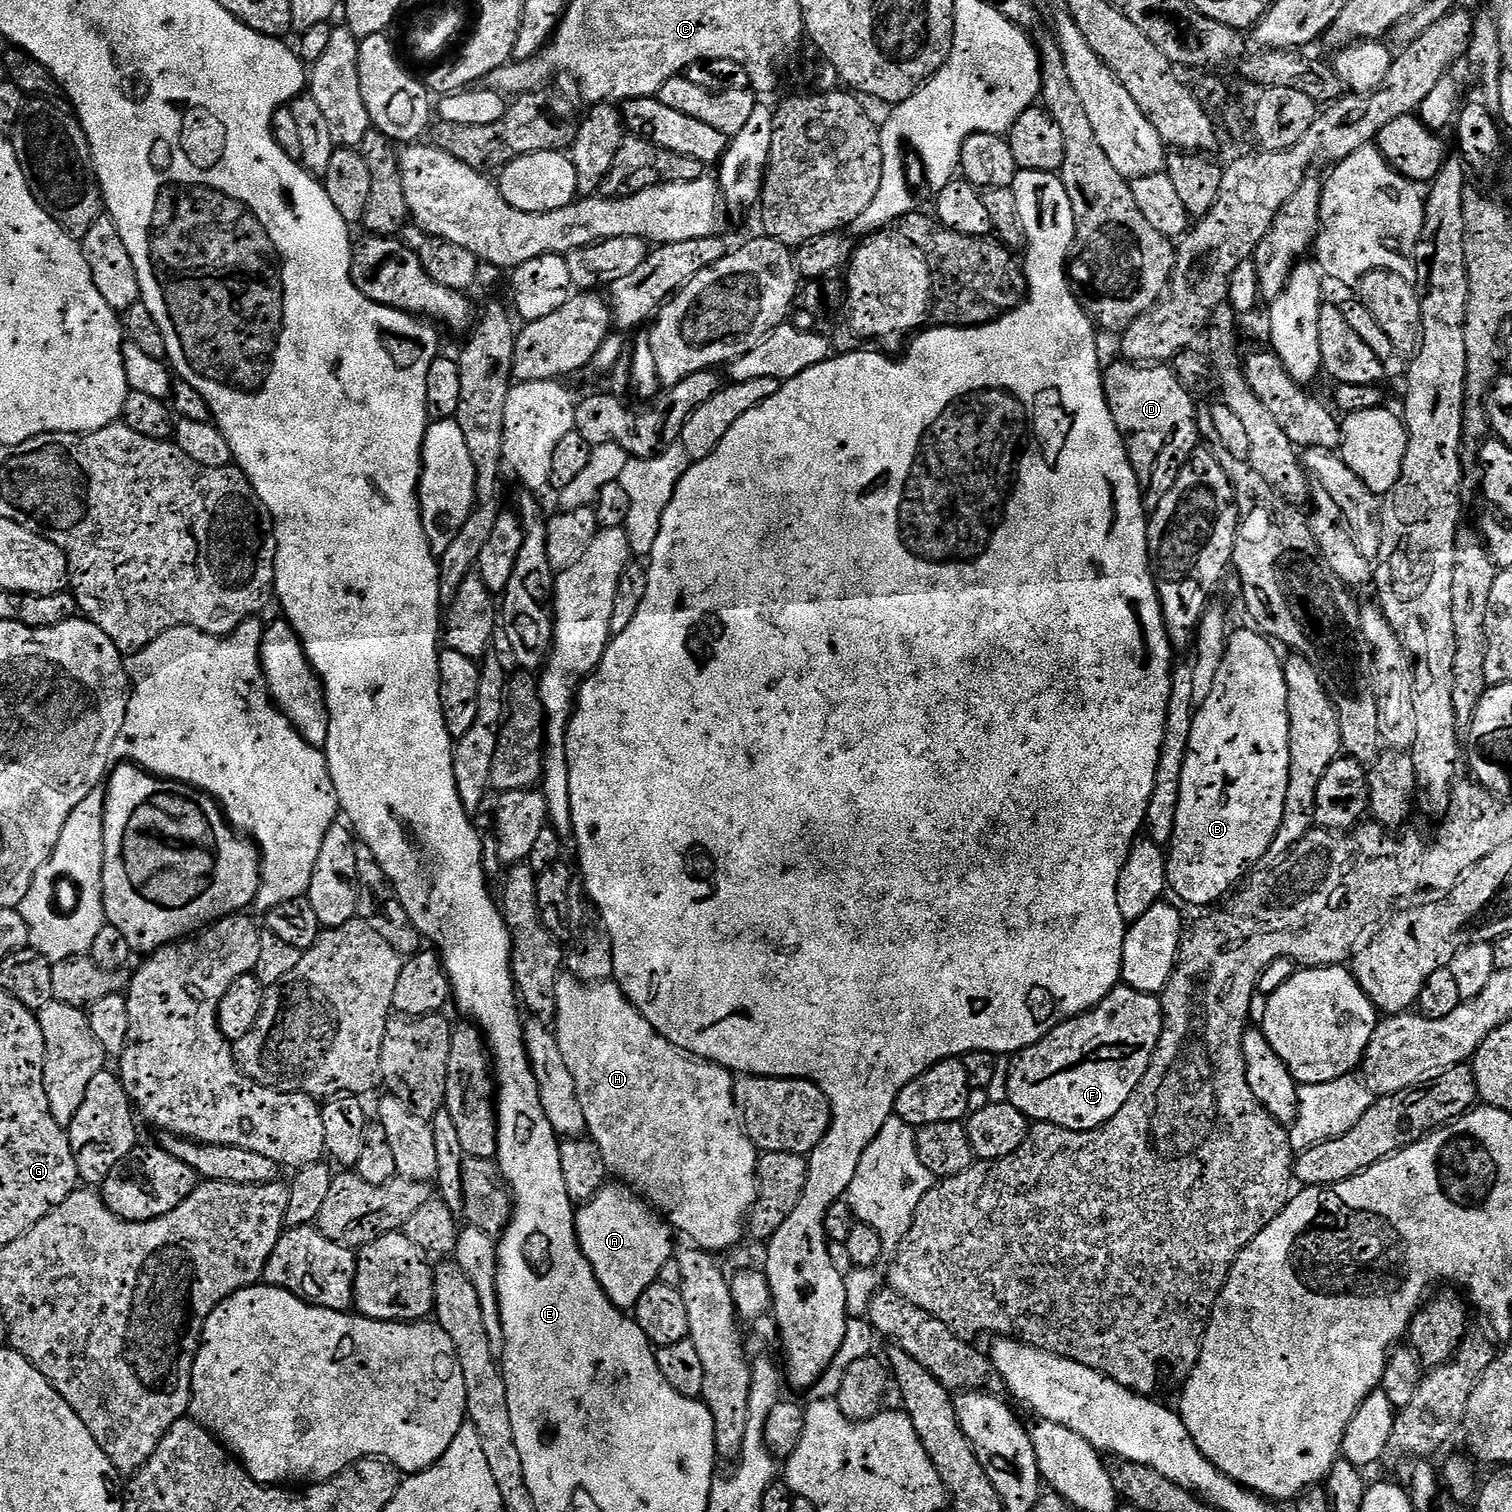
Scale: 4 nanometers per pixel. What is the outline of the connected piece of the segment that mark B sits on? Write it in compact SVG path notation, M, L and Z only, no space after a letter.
M1248 628L1242 629L1241 632L1233 631L1227 637L1227 655L1222 658L1210 696L1202 707L1195 709L1188 752L1185 754L1185 764L1182 766L1177 818L1174 822L1172 841L1166 848L1167 887L1172 892L1176 891L1177 898L1185 900L1188 904L1212 906L1223 901L1233 891L1234 886L1239 885L1259 865L1256 863L1264 855L1266 857L1269 855L1274 838L1278 834L1278 826L1282 822L1282 810L1286 806L1286 786L1290 782L1290 718L1284 666L1281 657L1276 657L1275 650L1271 648L1272 644L1259 631Z

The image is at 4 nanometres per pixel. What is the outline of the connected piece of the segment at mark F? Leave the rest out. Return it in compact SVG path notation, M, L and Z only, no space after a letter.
M1117 986L1090 1011L1062 1022L1050 1034L1011 1057L1008 1070L1007 1103L1016 1107L1029 1121L1062 1126L1066 1130L1085 1132L1101 1128L1134 1094L1138 1082L1152 1061L1158 1038L1162 1034L1164 1011L1159 995L1142 993L1127 986Z

